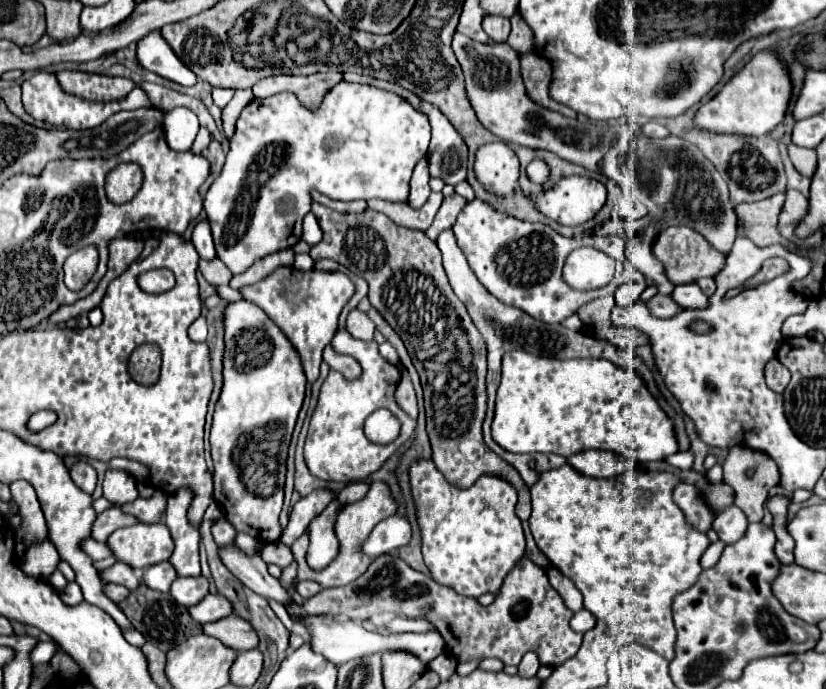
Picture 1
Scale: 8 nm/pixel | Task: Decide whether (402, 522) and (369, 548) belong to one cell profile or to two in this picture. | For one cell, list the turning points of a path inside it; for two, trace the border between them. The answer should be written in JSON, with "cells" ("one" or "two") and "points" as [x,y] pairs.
{"cells":"one","points":[[383,548]]}

